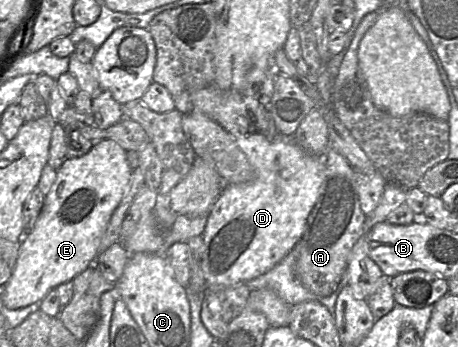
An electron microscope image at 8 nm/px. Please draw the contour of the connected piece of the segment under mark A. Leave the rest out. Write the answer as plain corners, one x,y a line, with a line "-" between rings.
329,146
326,151
325,176
319,196
309,214
301,239
269,271
246,281
246,285
250,291
273,290
288,304
318,301
334,315
336,299
347,285
347,281
341,281
339,285
338,283
346,270
354,244
364,233
366,217
360,208
355,188
354,168
344,156

